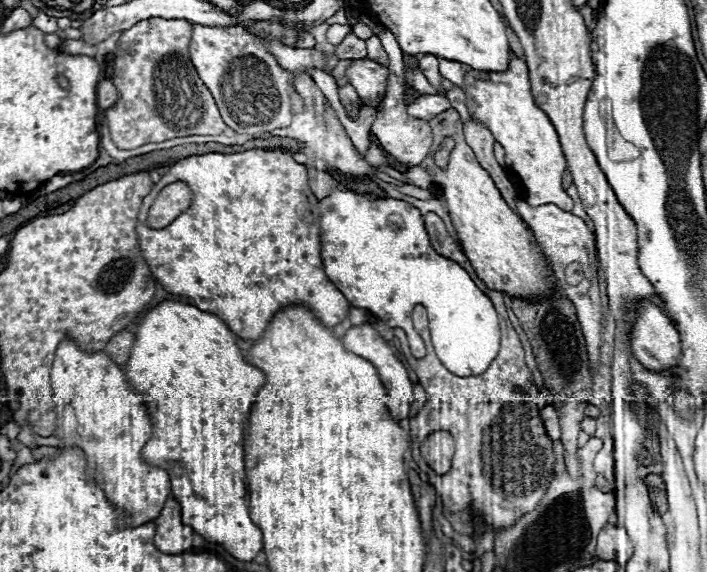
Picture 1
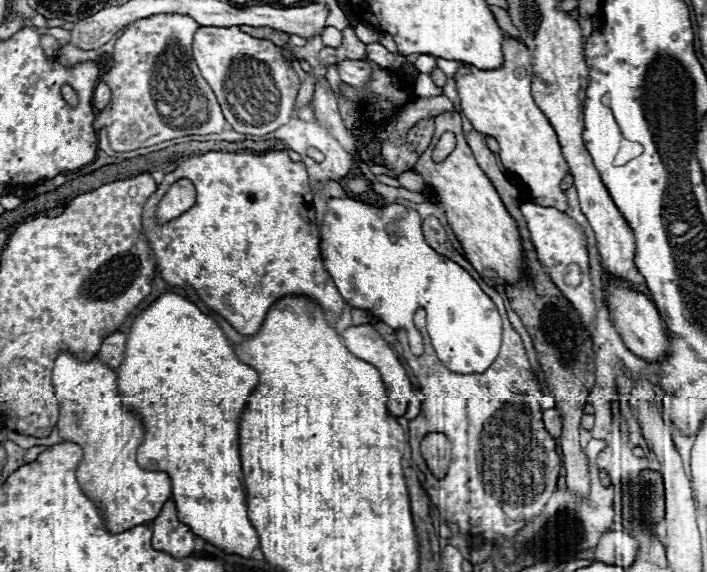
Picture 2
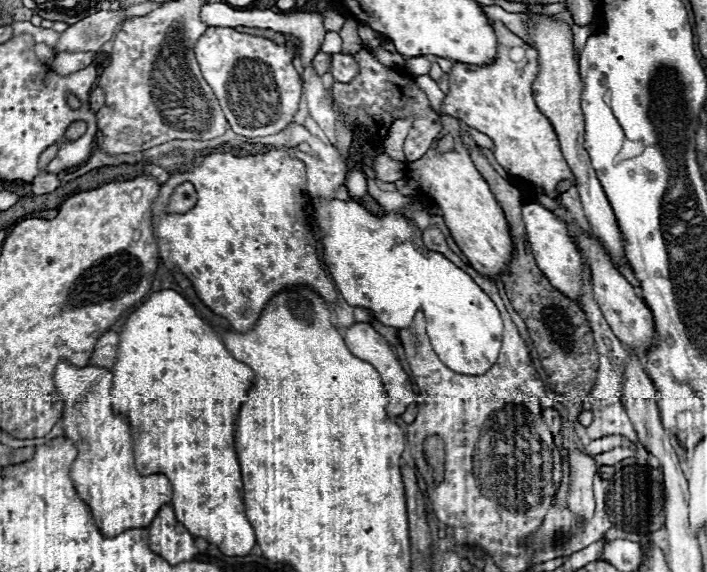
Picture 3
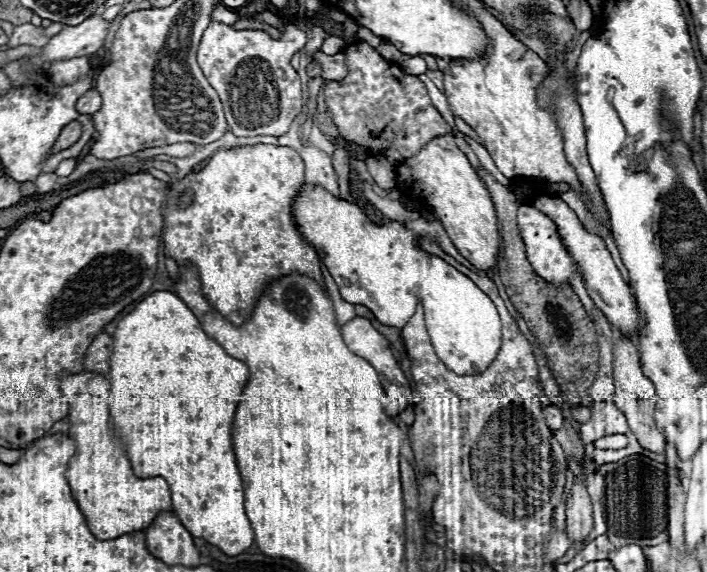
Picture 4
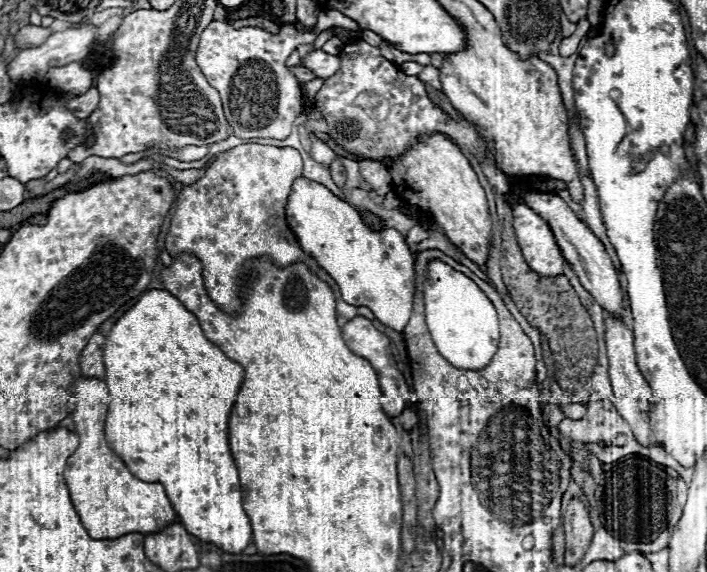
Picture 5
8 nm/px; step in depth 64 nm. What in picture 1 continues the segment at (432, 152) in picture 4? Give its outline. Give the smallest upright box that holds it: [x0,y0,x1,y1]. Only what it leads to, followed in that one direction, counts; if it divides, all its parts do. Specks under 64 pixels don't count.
[422,108,552,298]

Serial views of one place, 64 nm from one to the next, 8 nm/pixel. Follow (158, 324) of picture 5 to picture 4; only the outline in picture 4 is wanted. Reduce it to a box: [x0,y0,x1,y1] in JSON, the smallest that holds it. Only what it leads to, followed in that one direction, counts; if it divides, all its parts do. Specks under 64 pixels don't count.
[108,290,254,554]

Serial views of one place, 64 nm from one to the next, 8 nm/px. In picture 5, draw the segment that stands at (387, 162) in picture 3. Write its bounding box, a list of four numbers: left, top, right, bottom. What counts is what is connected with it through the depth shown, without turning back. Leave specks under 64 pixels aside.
[360,162,392,196]

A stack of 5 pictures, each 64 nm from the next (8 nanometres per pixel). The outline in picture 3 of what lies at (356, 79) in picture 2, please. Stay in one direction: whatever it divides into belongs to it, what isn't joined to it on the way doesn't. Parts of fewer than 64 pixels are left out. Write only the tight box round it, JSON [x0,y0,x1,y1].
[328,54,358,82]

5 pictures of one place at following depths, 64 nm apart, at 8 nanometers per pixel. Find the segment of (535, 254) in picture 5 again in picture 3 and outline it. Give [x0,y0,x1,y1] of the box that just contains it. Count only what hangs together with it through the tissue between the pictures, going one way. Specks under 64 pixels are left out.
[522,204,584,302]

